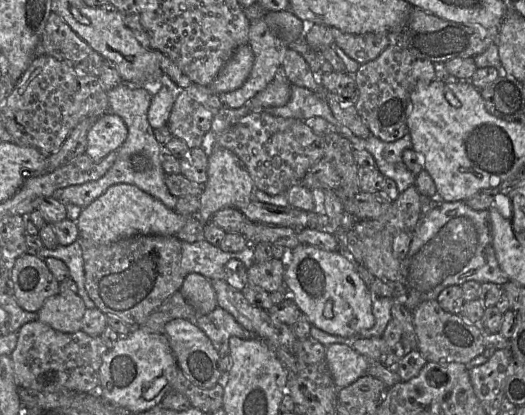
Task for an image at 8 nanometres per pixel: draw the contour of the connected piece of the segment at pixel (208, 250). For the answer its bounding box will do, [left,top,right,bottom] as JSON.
[181,239,255,291]

